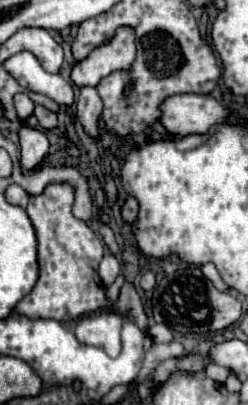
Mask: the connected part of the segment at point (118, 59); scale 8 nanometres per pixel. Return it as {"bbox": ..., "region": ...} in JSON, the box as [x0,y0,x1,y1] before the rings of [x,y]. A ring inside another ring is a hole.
{"bbox":[70,28,136,86],"region":[[[118,28],[114,38],[108,44],[98,46],[90,52],[90,56],[78,64],[74,64],[70,80],[78,86],[96,86],[104,76],[114,70],[128,70],[136,58],[134,46],[134,30],[132,28]]]}

